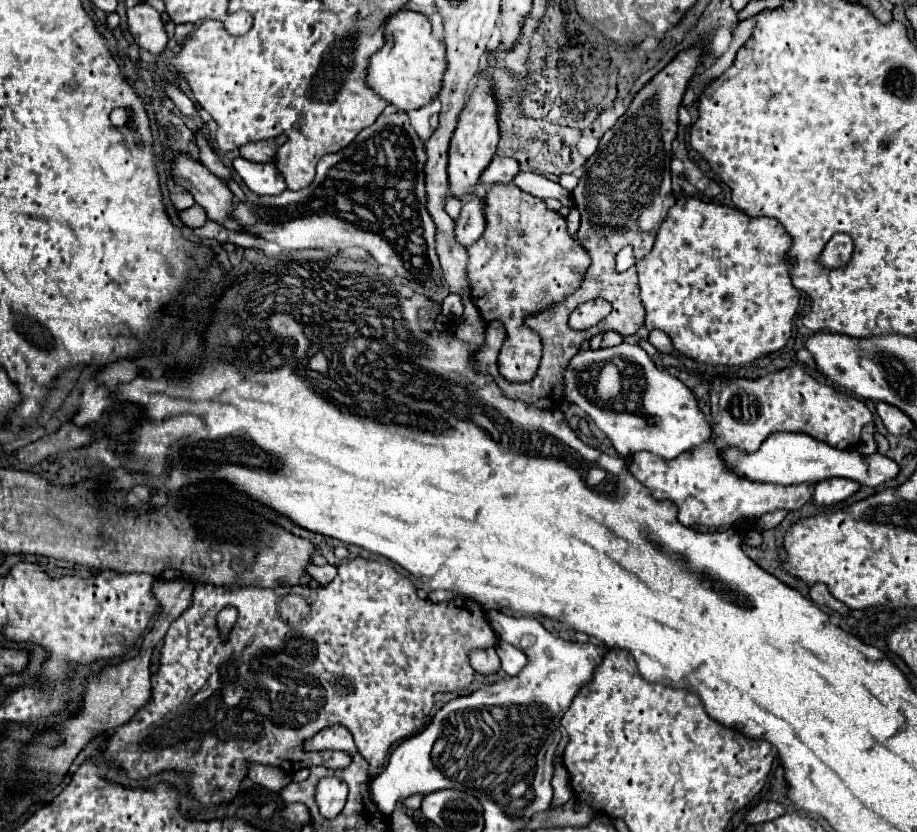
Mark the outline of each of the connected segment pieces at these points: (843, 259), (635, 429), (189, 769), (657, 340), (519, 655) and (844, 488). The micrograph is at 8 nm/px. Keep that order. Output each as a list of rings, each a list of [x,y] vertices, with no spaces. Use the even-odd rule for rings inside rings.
[[[834,234],[820,254],[820,264],[824,268],[842,268],[850,262],[854,252],[854,242],[848,234]]]
[[[622,342],[620,346],[612,348],[578,352],[570,360],[564,378],[566,400],[580,406],[594,420],[594,424],[608,436],[622,458],[646,450],[660,458],[672,460],[678,454],[712,440],[712,426],[698,408],[692,390],[668,372],[658,370],[638,344]],[[616,358],[622,358],[622,366],[626,366],[626,384],[620,396],[616,396],[614,400],[602,400],[596,394],[598,372],[606,362],[612,362]]]
[[[356,558],[350,562],[344,562],[338,566],[338,576],[324,588],[306,588],[306,592],[302,592],[300,586],[294,588],[252,588],[252,586],[208,586],[208,584],[194,584],[194,596],[192,596],[192,604],[190,608],[172,622],[170,630],[166,632],[164,638],[164,646],[160,650],[160,670],[156,676],[152,676],[152,700],[124,726],[116,728],[114,736],[110,738],[110,744],[106,748],[106,760],[110,764],[118,764],[122,766],[130,778],[148,778],[150,774],[156,774],[160,770],[182,770],[184,774],[188,774],[188,784],[190,784],[190,794],[194,798],[198,798],[204,806],[210,804],[218,804],[220,802],[220,792],[232,792],[236,794],[240,790],[240,782],[246,778],[246,770],[250,762],[258,762],[258,764],[278,764],[278,766],[286,766],[286,762],[310,762],[304,750],[302,750],[302,742],[310,736],[314,736],[318,730],[328,728],[332,724],[342,724],[346,726],[356,742],[358,752],[368,760],[370,764],[370,776],[378,776],[384,768],[384,760],[386,754],[390,750],[390,746],[394,742],[400,742],[404,738],[414,736],[416,732],[420,732],[424,726],[425,718],[430,714],[434,704],[434,694],[436,692],[454,692],[454,690],[464,690],[472,684],[474,678],[474,668],[468,662],[468,654],[474,650],[486,650],[486,648],[494,648],[498,642],[496,632],[492,630],[492,626],[486,620],[484,610],[472,602],[472,600],[448,600],[448,602],[440,602],[440,604],[432,604],[428,600],[422,600],[416,596],[416,588],[414,584],[402,576],[400,572],[396,572],[392,566],[388,564],[380,564],[380,562],[372,562],[372,560],[364,560],[364,558]],[[290,592],[298,592],[308,596],[310,604],[310,614],[308,618],[298,624],[290,624],[284,622],[280,612],[278,612],[278,604],[282,600],[282,594],[290,594]],[[226,606],[236,606],[238,608],[238,620],[234,624],[234,628],[230,630],[228,638],[224,640],[220,636],[220,632],[216,632],[216,616],[222,608]]]
[[[652,330],[652,332],[648,334],[648,342],[650,342],[660,354],[670,354],[670,352],[674,350],[670,336],[666,336],[666,332],[662,332],[662,330]]]
[[[498,642],[496,652],[498,652],[500,660],[502,660],[502,670],[508,676],[516,676],[528,664],[528,656],[522,650],[518,650],[516,646],[508,644],[508,642]]]
[[[848,478],[824,480],[824,482],[816,484],[814,504],[818,504],[818,506],[832,506],[836,502],[842,502],[842,500],[850,498],[858,490],[860,490],[860,484],[856,484],[854,480],[848,480]]]

